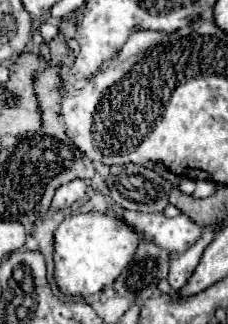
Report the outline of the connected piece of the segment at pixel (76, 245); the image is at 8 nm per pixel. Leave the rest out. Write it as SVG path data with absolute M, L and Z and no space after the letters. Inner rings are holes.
M103 211L75 213L67 217L55 231L55 281L65 295L89 297L111 285L117 275L133 259L141 233L129 227L125 219L107 215Z

